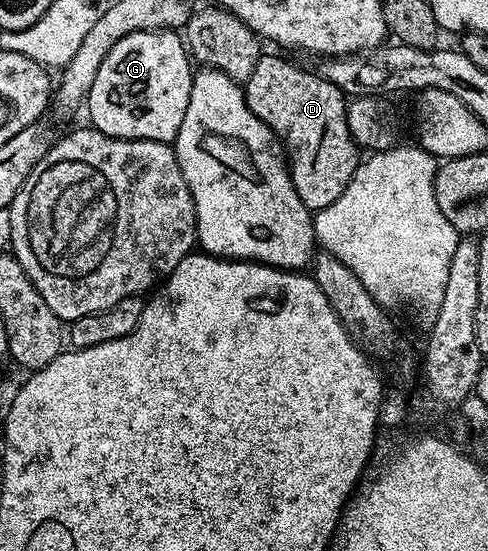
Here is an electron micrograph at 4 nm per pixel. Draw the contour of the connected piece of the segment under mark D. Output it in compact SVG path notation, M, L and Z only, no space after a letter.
M268 55L260 56L250 79L243 82L242 88L250 111L254 111L254 115L258 115L258 119L269 125L280 138L292 171L292 181L302 203L306 203L306 207L313 211L330 207L330 203L334 203L334 199L338 199L338 195L346 191L354 171L362 160L362 150L350 135L348 101L344 92L334 87L334 83L322 79L319 72L312 70L311 73L310 70L299 69L280 57Z

